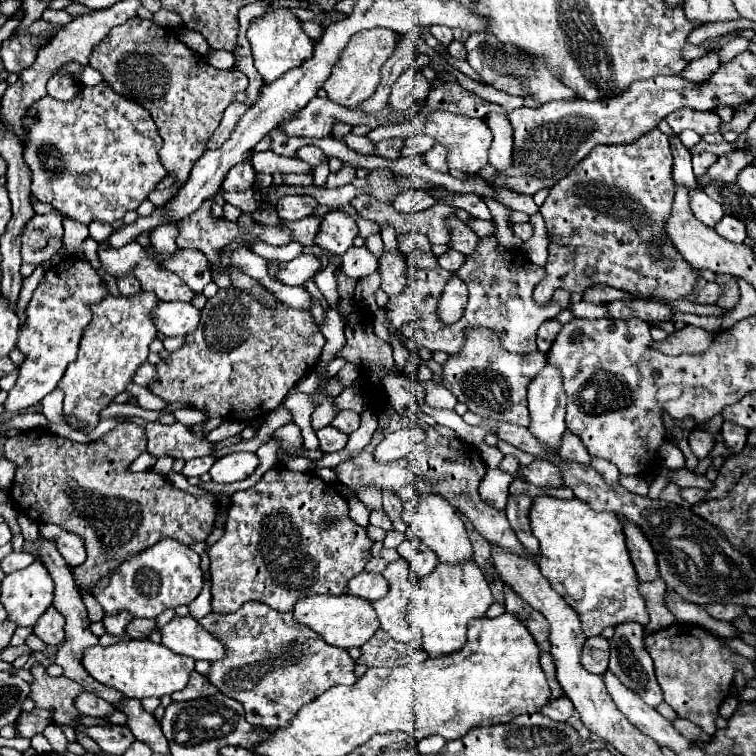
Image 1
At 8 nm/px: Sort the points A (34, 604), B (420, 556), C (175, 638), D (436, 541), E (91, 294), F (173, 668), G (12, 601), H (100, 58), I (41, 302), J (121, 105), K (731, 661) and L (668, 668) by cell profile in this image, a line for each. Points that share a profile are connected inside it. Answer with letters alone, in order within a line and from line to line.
A G
B
C
D
E I
F
H
J
K L

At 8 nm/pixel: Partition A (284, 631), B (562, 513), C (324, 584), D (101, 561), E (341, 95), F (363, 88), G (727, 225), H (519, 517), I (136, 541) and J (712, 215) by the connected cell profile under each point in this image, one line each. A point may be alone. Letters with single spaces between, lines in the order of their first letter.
A
B
C
D I
E F
G
H
J

